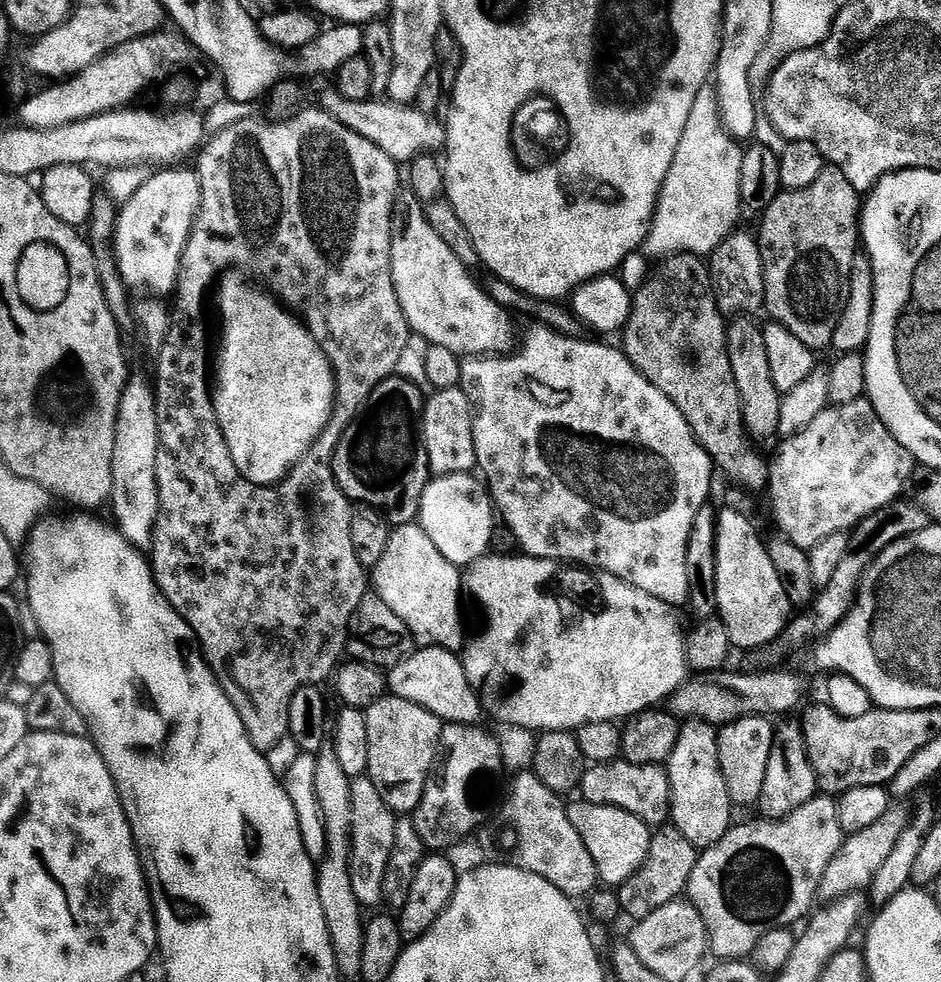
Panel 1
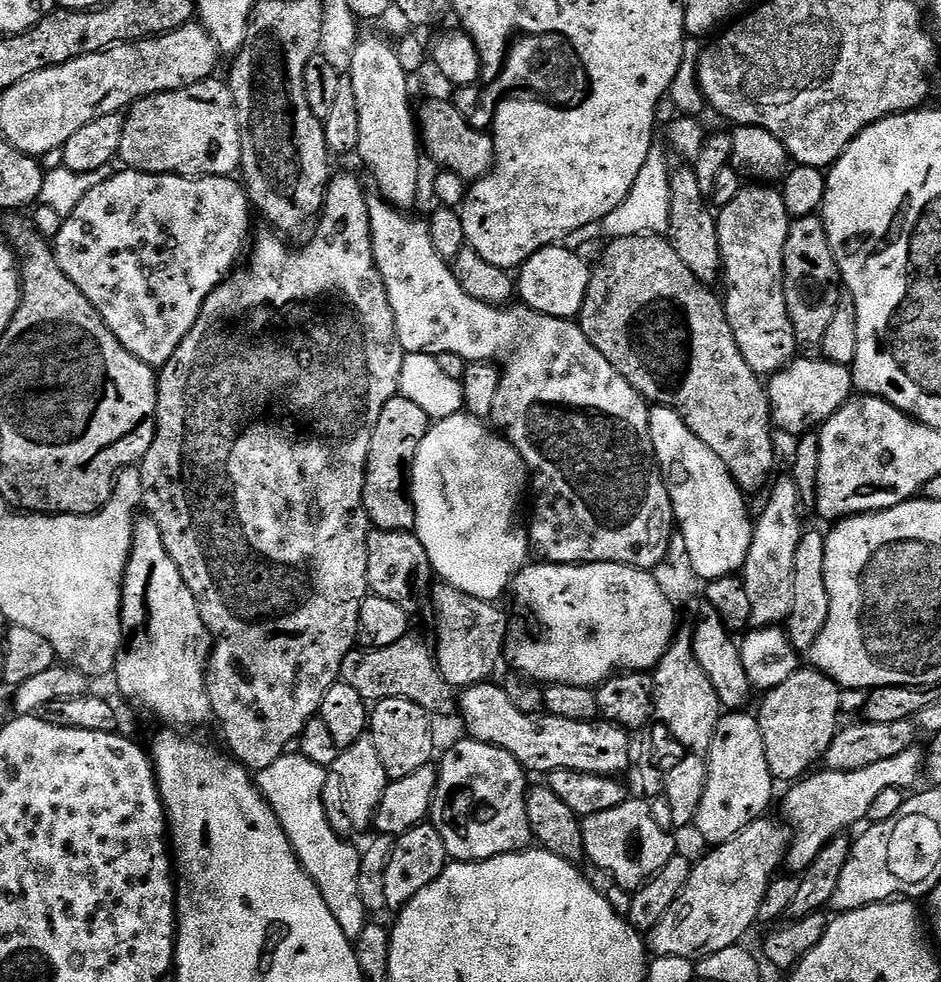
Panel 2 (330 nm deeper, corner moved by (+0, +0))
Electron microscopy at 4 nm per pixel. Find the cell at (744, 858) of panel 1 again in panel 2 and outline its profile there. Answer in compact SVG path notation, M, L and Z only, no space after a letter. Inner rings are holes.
M917 746L904 750L894 758L886 758L886 762L874 762L874 766L866 766L866 770L818 770L795 781L784 796L783 819L794 833L788 849L787 867L796 874L807 872L827 844L845 835L849 831L847 828L860 823L863 825L868 820L868 811L874 805L874 800L887 788L915 789L916 779L921 779L924 770L925 755L925 749Z

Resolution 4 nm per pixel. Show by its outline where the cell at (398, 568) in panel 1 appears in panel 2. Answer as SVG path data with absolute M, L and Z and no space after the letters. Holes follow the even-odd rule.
M443 582L437 583L431 589L431 596L432 608L436 611L434 651L442 678L446 678L453 690L463 690L491 681L495 677L492 675L495 674L496 667L504 660L509 617L503 616L496 609L495 603L474 598Z

